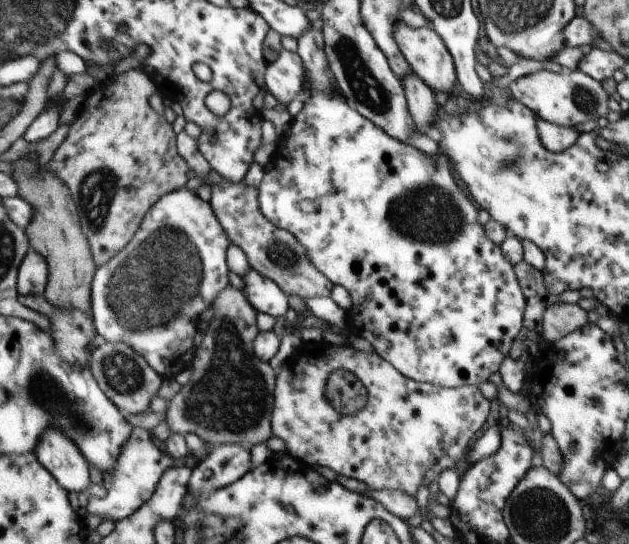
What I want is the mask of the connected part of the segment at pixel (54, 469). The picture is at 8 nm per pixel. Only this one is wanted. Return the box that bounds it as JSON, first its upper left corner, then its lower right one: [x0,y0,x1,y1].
[36,428,89,493]

